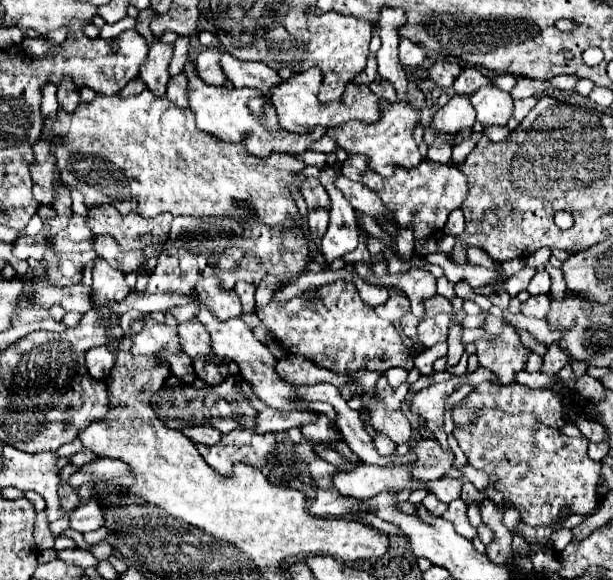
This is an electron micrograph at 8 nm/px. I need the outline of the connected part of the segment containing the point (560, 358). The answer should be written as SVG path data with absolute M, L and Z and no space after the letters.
M548 345L548 353L542 357L542 373L546 375L554 375L558 373L570 359L568 355L558 347L558 345Z

